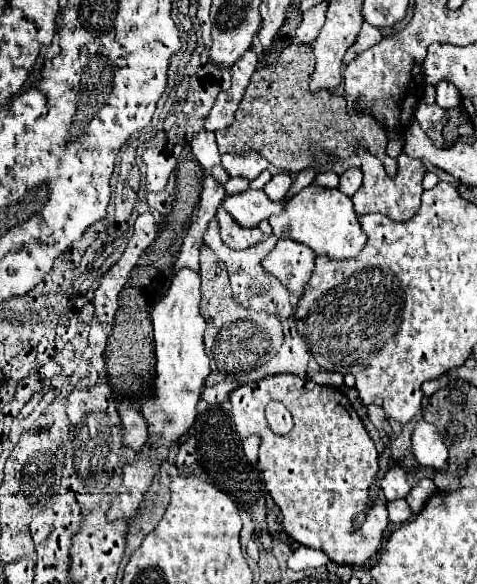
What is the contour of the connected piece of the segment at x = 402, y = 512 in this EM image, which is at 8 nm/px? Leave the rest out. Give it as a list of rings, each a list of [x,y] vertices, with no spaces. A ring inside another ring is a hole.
[[[394,500],[394,502],[388,502],[388,514],[390,514],[390,522],[400,524],[410,518],[412,510],[406,500]]]

